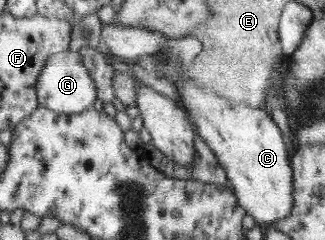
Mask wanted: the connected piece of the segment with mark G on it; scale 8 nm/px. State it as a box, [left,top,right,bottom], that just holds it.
[37,49,100,115]

